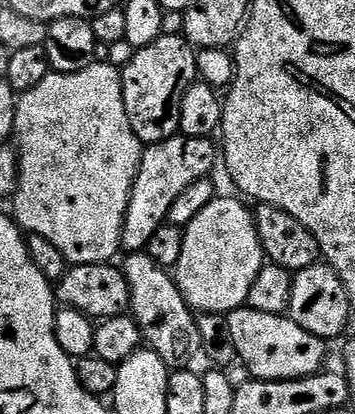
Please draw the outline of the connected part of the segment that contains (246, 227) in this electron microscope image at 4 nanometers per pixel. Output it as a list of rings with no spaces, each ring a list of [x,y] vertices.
[[[222,196],[212,200],[184,228],[182,258],[178,258],[174,269],[180,293],[197,313],[227,314],[245,307],[250,286],[254,286],[254,278],[258,278],[266,263],[253,209],[243,199],[231,200]]]

